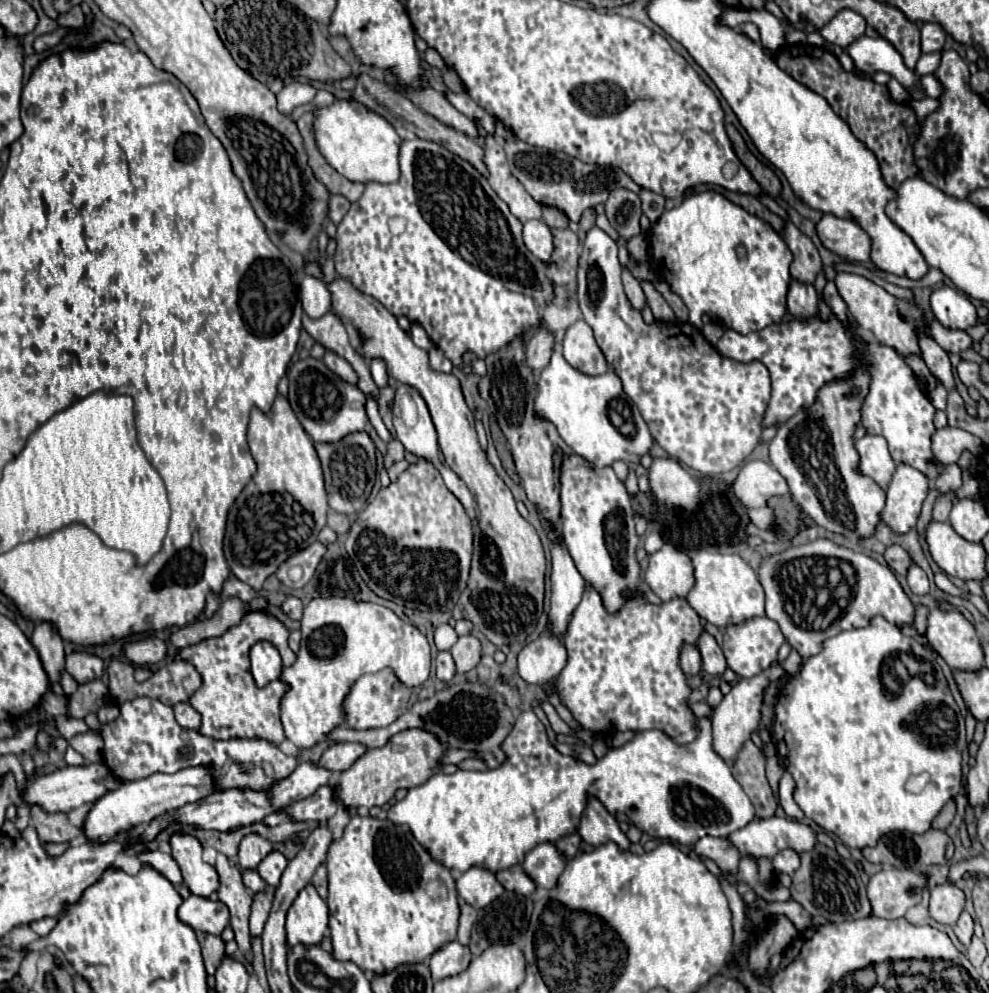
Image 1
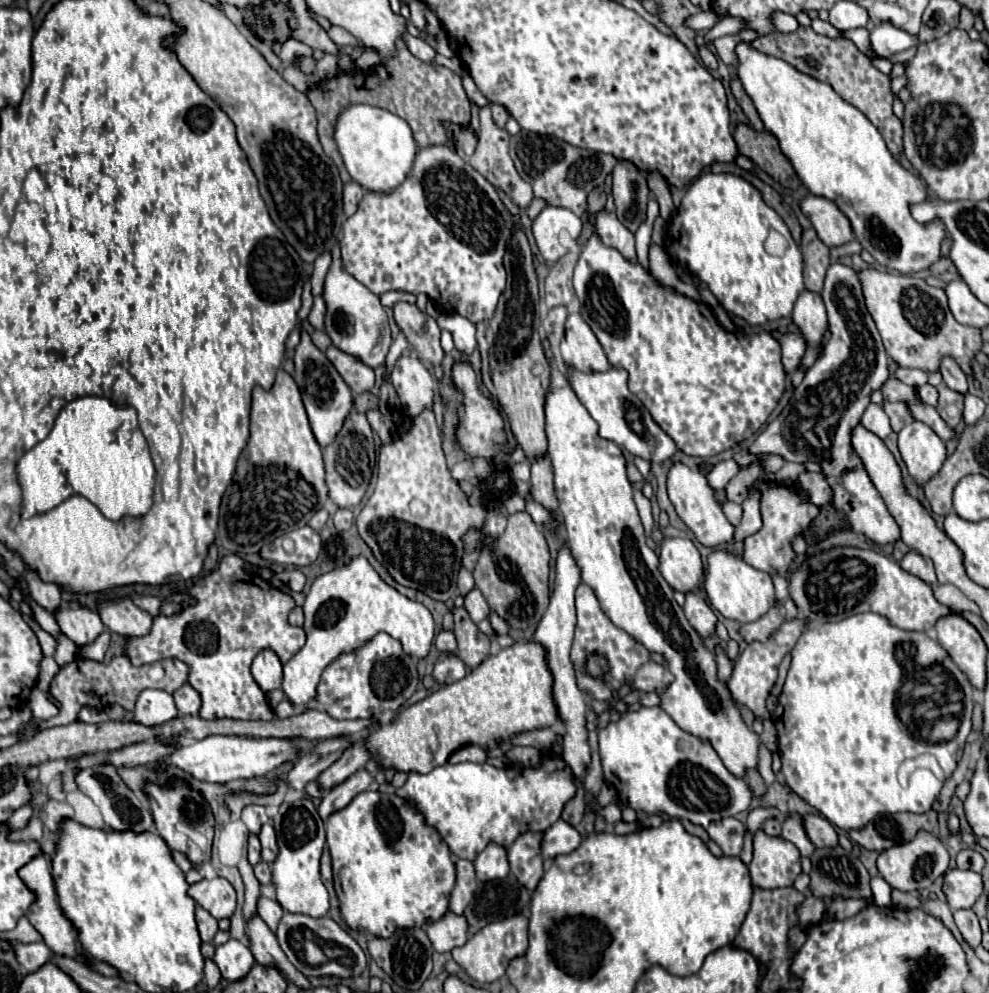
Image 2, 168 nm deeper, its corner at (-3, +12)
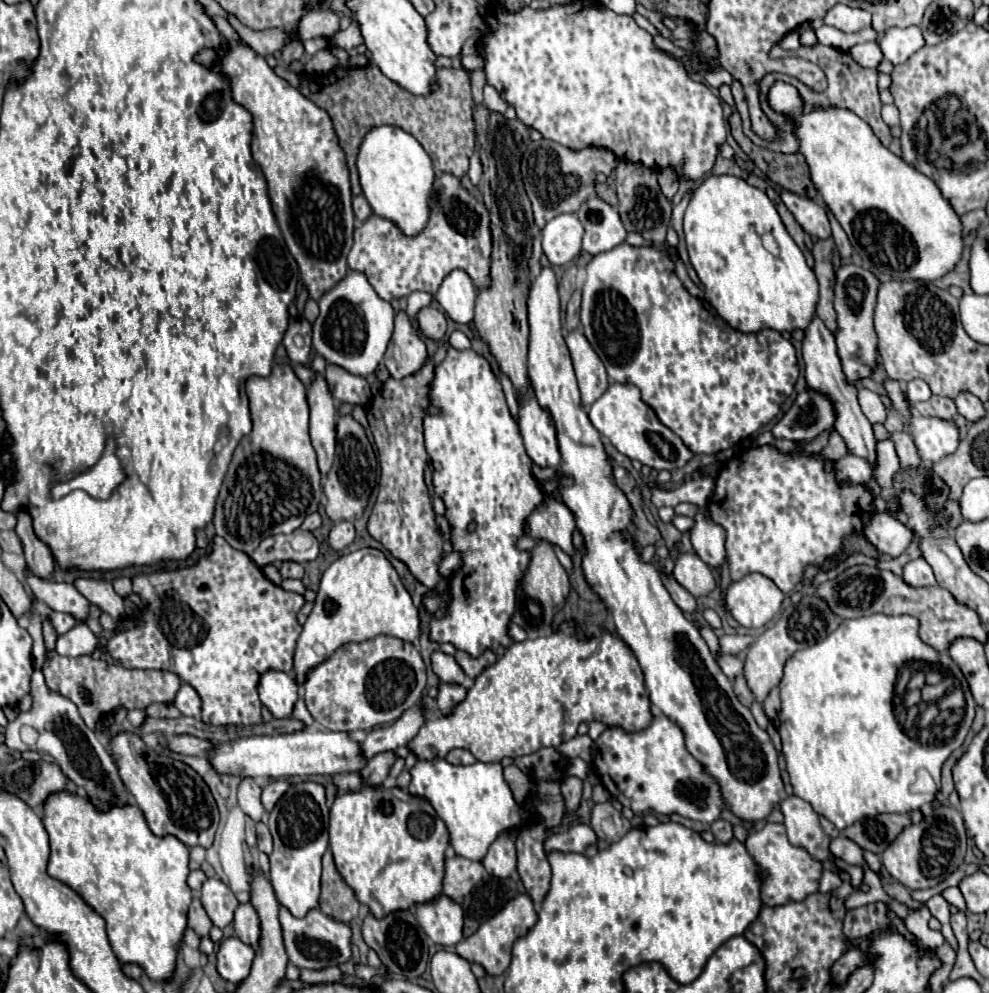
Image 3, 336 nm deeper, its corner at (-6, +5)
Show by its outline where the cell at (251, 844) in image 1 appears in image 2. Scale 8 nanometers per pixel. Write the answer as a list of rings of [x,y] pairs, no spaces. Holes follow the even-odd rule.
[[[249,806],[249,808],[243,810],[241,820],[245,822],[245,826],[247,826],[247,830],[249,830],[251,834],[259,834],[261,826],[263,826],[269,818],[267,818],[263,806]]]

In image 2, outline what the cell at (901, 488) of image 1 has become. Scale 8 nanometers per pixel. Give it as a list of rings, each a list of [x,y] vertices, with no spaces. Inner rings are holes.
[[[919,420],[899,432],[899,452],[909,476],[919,486],[925,486],[947,458],[945,442]]]

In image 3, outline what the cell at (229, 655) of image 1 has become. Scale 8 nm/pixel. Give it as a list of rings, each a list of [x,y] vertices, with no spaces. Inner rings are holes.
[[[218,535],[212,539],[210,553],[202,555],[194,565],[178,567],[178,569],[172,569],[172,571],[170,569],[158,569],[154,573],[138,573],[132,579],[132,591],[140,597],[140,601],[146,603],[146,609],[140,609],[134,615],[134,619],[140,619],[144,625],[142,627],[132,627],[132,629],[126,629],[126,631],[116,631],[116,635],[106,643],[104,651],[116,661],[120,659],[120,663],[124,667],[134,667],[134,669],[168,669],[168,671],[176,673],[182,681],[190,683],[198,691],[198,695],[202,699],[202,721],[204,723],[210,723],[210,725],[258,725],[258,723],[262,723],[260,699],[258,699],[258,679],[266,671],[294,671],[294,649],[296,649],[296,639],[300,635],[300,623],[296,619],[296,613],[302,609],[306,599],[302,595],[298,595],[298,593],[284,591],[282,587],[278,587],[272,581],[268,581],[264,577],[264,573],[260,571],[260,567],[246,553],[232,549]]]

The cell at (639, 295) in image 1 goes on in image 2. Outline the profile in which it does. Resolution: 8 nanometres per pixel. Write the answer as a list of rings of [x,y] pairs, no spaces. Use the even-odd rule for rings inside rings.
[[[599,212],[595,218],[595,230],[601,236],[601,240],[609,246],[613,246],[615,250],[619,250],[625,260],[629,262],[637,262],[637,254],[635,254],[635,238],[633,234],[617,220],[615,214],[609,212]]]

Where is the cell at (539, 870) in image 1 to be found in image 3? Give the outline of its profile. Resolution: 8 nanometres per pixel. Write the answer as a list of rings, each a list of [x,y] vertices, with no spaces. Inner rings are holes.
[[[572,825],[568,831],[552,835],[546,841],[546,851],[582,853],[588,845],[596,845],[598,837],[590,825]]]

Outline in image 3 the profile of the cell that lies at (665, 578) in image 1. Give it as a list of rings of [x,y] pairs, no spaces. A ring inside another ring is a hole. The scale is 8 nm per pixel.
[[[680,553],[676,557],[674,577],[694,597],[708,595],[716,587],[716,579],[714,579],[710,567],[696,553]]]

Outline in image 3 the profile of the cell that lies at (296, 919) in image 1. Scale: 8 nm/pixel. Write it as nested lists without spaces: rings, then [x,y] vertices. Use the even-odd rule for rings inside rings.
[[[316,781],[292,783],[270,811],[268,829],[274,837],[274,851],[270,853],[270,883],[280,905],[284,905],[294,917],[304,917],[308,909],[318,907],[320,859],[328,849],[326,789]]]

